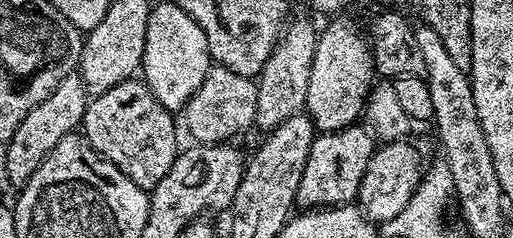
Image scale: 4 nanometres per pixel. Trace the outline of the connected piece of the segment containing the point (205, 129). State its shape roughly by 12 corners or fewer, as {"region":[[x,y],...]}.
{"region":[[209,68],[182,109],[196,144],[235,141],[256,123],[250,76]]}

